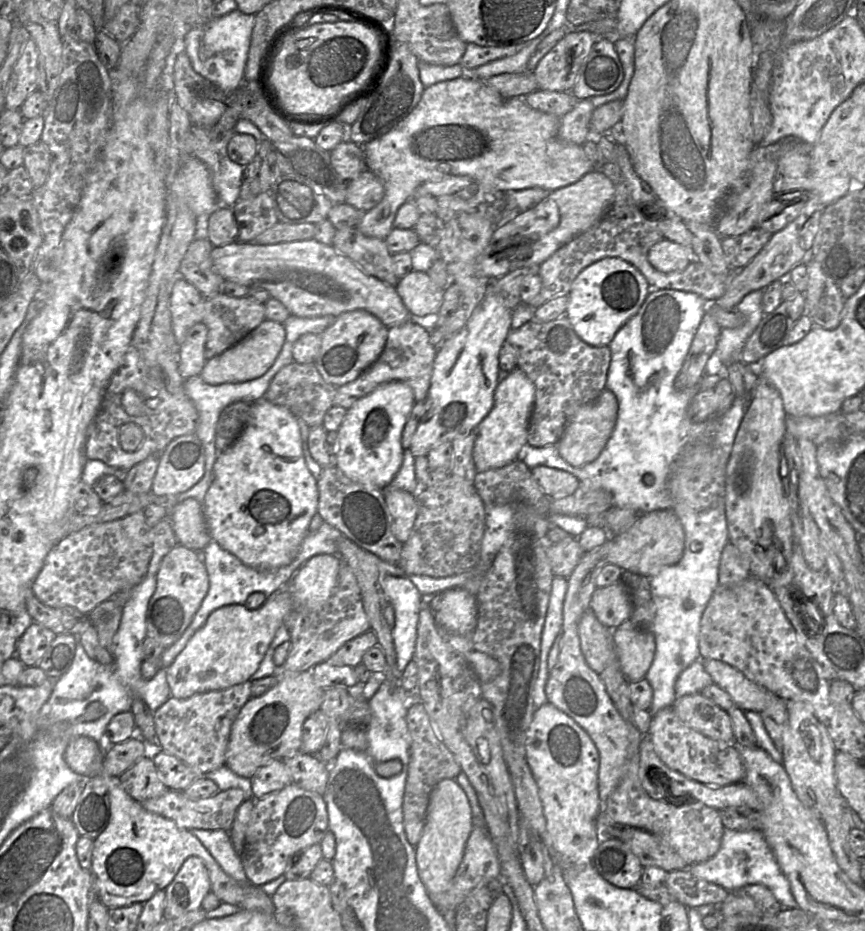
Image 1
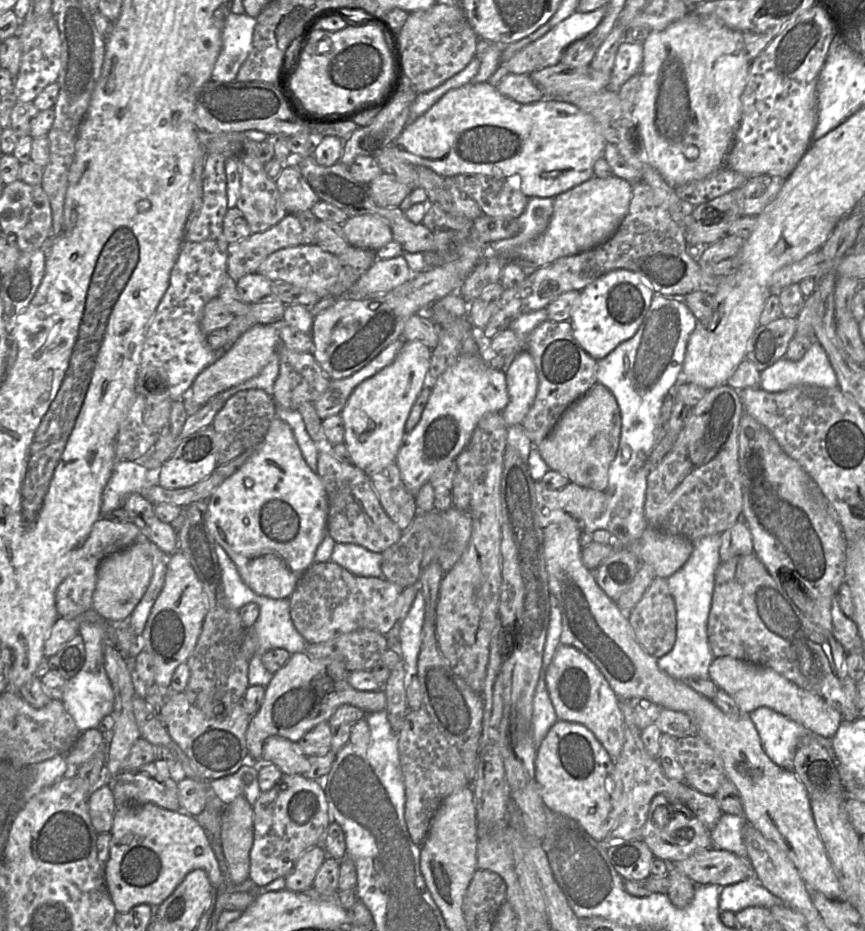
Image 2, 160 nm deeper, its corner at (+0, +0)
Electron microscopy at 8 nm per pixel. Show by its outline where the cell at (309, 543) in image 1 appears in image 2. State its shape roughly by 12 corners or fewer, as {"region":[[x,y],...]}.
{"region":[[336,542],[330,560],[357,576],[385,578],[382,554]]}

